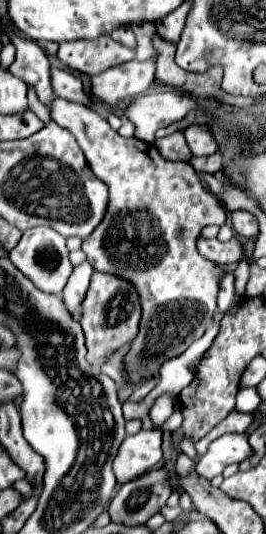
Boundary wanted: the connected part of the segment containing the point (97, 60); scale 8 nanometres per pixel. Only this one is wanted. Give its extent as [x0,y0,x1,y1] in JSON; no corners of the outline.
[57,37,135,75]

